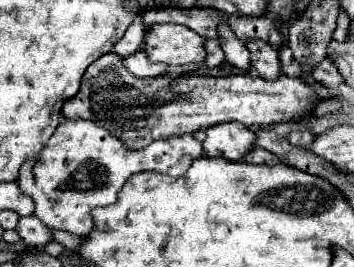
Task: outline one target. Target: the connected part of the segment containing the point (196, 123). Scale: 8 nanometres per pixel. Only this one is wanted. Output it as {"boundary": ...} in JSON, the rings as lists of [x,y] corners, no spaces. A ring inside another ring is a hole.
{"boundary":[[[111,52],[87,68],[79,94],[63,104],[63,116],[67,120],[91,120],[109,130],[127,148],[139,150],[153,140],[193,134],[221,122],[237,120],[249,128],[293,122],[313,116],[321,100],[315,82],[289,78],[283,72],[277,80],[263,80],[251,74],[139,80],[123,66],[123,58]]]}

